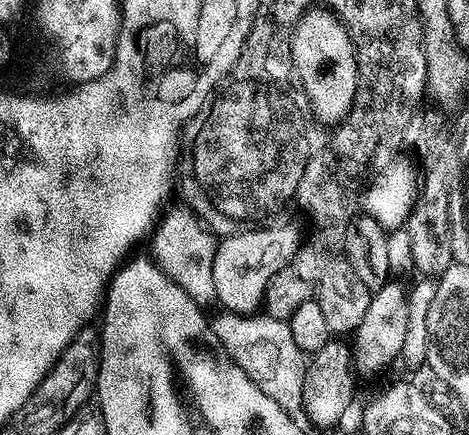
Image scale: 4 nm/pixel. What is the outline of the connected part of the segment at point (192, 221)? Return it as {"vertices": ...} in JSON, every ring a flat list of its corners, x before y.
{"vertices":[[187,205,170,207,163,212,151,236,151,258,174,285,178,285,187,295,190,295,200,308,208,309,208,306,216,303,214,253,218,242,217,236,212,236,213,228,206,225,191,207]]}

